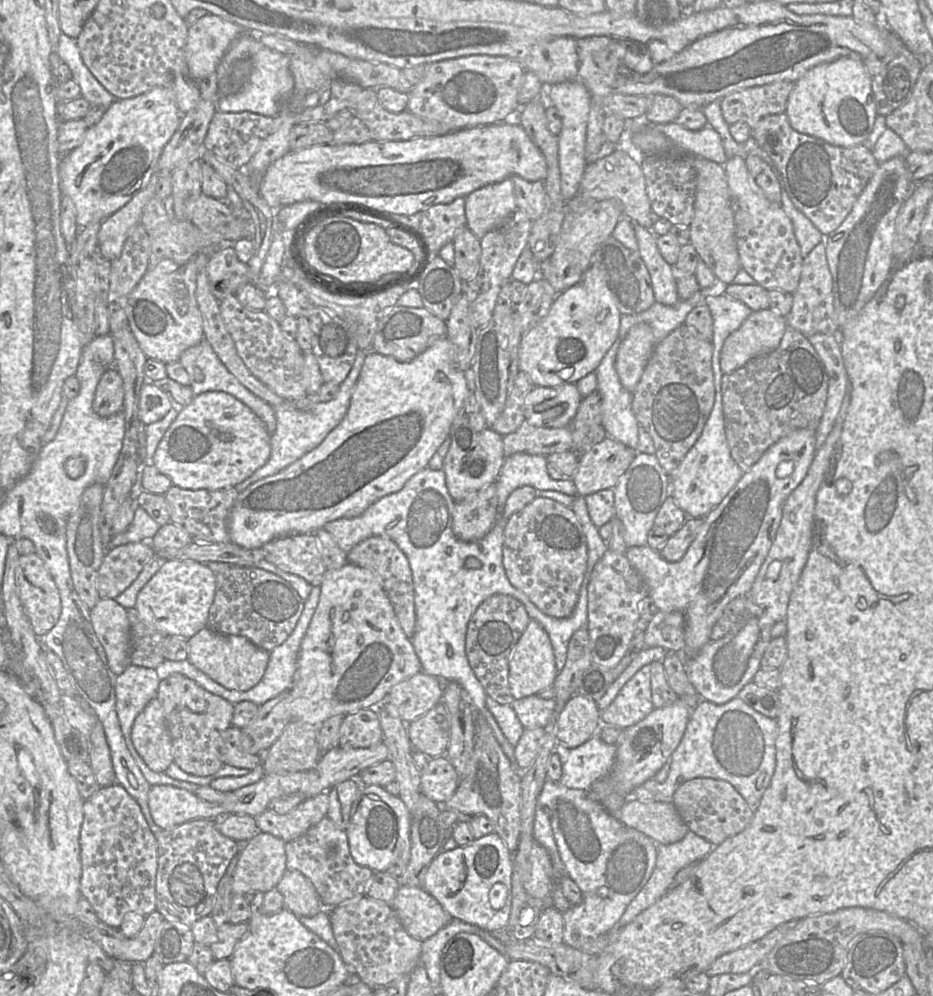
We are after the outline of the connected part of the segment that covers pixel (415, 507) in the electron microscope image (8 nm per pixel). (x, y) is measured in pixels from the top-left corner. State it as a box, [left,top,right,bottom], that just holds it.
[323,452,591,731]

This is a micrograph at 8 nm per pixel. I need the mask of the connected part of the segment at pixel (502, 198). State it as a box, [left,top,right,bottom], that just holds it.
[465,178,516,239]

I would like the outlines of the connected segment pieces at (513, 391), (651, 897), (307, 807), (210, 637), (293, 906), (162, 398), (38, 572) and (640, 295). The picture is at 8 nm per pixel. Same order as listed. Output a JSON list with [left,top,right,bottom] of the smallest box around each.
[[492,371,534,436],[616,830,713,928],[255,792,328,843],[188,627,270,691],[276,870,328,917],[139,381,172,425],[16,553,61,636],[591,236,655,315]]

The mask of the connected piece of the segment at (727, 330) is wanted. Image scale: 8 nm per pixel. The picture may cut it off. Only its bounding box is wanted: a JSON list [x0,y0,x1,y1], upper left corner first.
[704,286,753,356]

